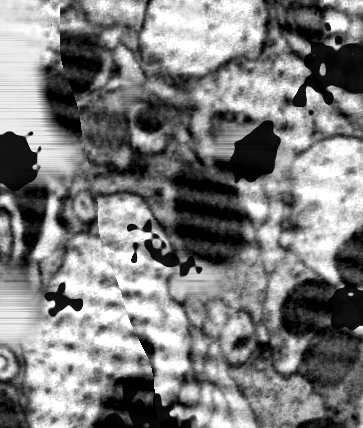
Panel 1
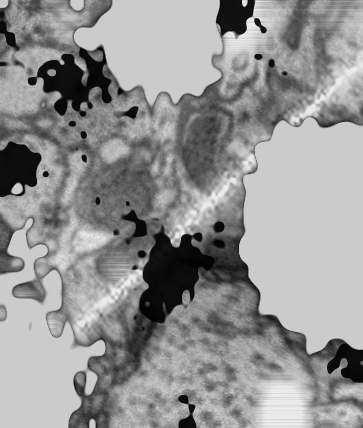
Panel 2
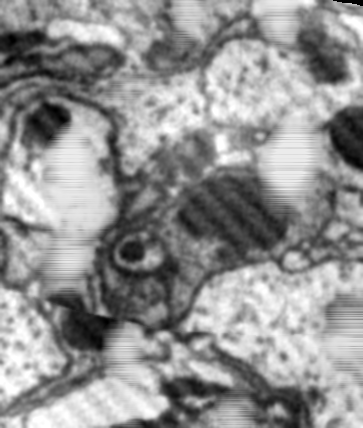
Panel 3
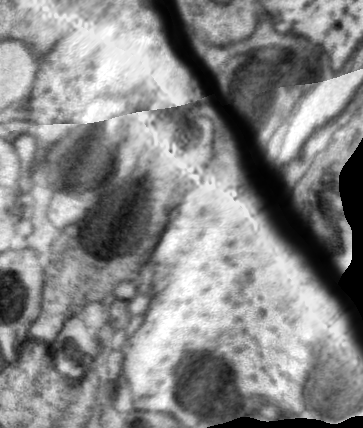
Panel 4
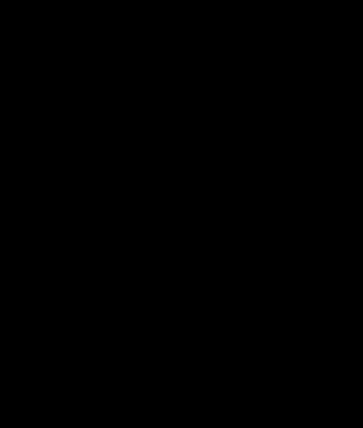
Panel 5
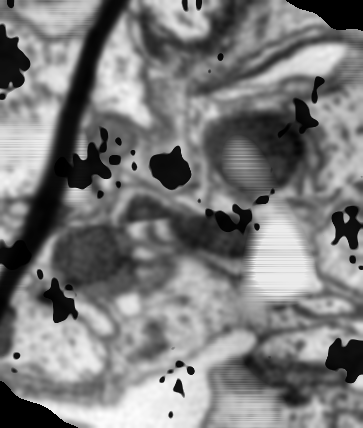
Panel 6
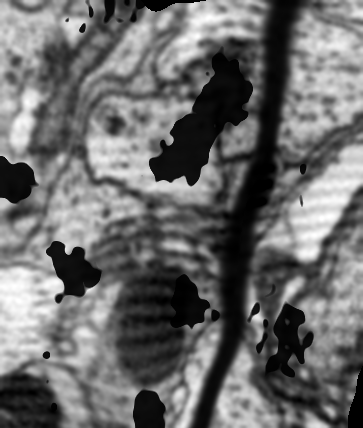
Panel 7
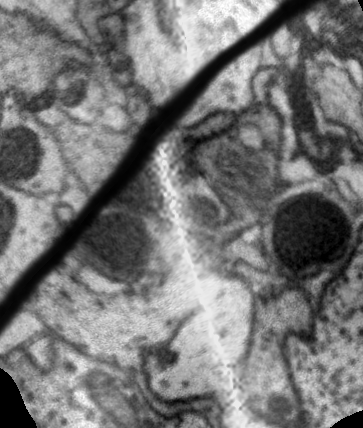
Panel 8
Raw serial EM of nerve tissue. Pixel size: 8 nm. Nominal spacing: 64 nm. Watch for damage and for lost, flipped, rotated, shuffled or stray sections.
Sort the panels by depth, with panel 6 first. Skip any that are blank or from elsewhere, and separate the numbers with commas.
6, 2, 4, 8, 1, 7, 3

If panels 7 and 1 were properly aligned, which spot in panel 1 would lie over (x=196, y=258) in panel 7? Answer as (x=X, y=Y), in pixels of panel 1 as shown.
(x=169, y=138)

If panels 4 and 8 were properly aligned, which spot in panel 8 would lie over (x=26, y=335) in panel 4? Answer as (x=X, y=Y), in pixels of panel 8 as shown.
(x=29, y=116)

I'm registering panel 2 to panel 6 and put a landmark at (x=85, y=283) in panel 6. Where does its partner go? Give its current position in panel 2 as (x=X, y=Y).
(x=97, y=192)

